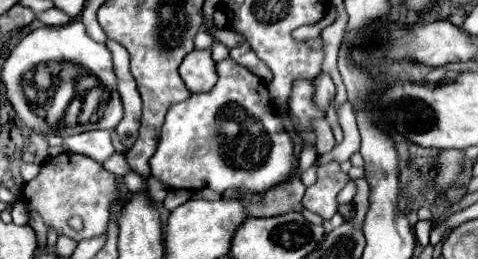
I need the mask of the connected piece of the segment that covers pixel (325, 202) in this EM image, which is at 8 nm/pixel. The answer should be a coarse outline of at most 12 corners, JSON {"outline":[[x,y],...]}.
{"outline":[[336,161],[318,167],[302,205],[330,219],[350,177]]}

